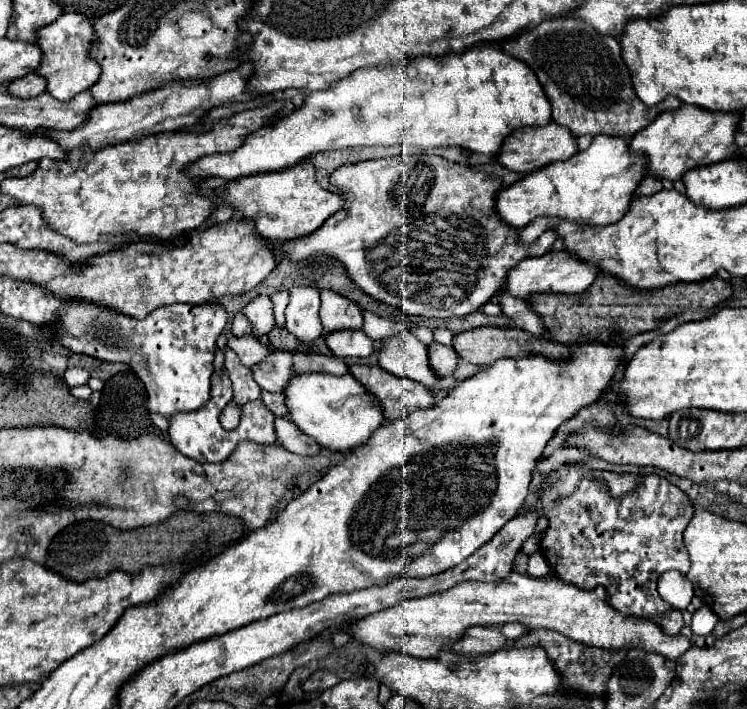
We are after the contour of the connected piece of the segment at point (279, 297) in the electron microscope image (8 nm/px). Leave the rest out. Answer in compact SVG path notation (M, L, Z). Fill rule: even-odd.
M276 292L270 296L274 302L274 318L276 326L284 326L284 310L288 306L288 292Z

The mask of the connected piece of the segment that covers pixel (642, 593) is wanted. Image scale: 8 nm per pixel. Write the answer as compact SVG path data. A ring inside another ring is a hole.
M562 464L552 470L538 488L540 492L540 510L548 518L548 528L542 536L542 554L550 562L550 568L558 574L558 578L572 582L580 588L596 588L606 586L610 590L610 598L614 608L632 616L660 616L670 610L670 604L658 594L656 582L658 576L666 570L686 572L690 568L688 552L682 542L682 532L692 520L694 506L686 492L678 486L670 484L666 478L656 474L646 474L646 480L638 482L636 488L622 496L612 496L606 482L588 472L586 466L580 464ZM680 506L688 506L688 512L682 516Z

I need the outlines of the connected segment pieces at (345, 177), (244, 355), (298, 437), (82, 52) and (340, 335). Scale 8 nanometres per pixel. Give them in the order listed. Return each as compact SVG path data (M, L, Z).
M414 154L358 162L340 166L332 172L330 184L340 190L344 198L344 218L330 218L306 238L270 246L272 252L300 262L310 256L328 256L338 260L348 278L368 296L384 304L396 306L406 314L428 318L454 318L476 312L484 306L504 284L508 270L532 256L542 256L556 240L556 232L544 232L528 246L518 244L518 232L496 218L494 196L502 188L500 178L474 172L466 166L448 162L440 156Z
M232 336L228 340L228 346L238 354L240 362L244 366L248 366L248 368L252 368L254 364L264 362L264 358L268 358L268 354L270 354L270 350L262 342L258 342L256 338L252 338L252 336L246 336L246 338Z
M276 418L276 436L280 446L300 456L316 456L320 454L320 444L316 444L308 434L300 432L300 428L288 418Z
M62 14L50 26L44 26L36 34L36 44L42 50L40 66L36 68L38 76L44 76L46 90L56 100L70 100L74 94L88 90L100 76L100 66L88 58L88 46L92 42L92 24L82 14Z
M340 330L334 334L326 334L326 344L340 358L370 356L374 350L372 338L368 338L362 330Z

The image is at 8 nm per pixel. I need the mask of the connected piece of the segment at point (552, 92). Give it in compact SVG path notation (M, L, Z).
M552 18L528 32L520 32L510 40L502 40L500 48L526 62L538 76L552 104L552 120L582 136L632 136L642 130L642 124L652 122L666 110L680 108L678 98L668 98L656 106L646 106L638 100L630 70L624 64L620 42L612 36L600 36L584 22L574 18Z

